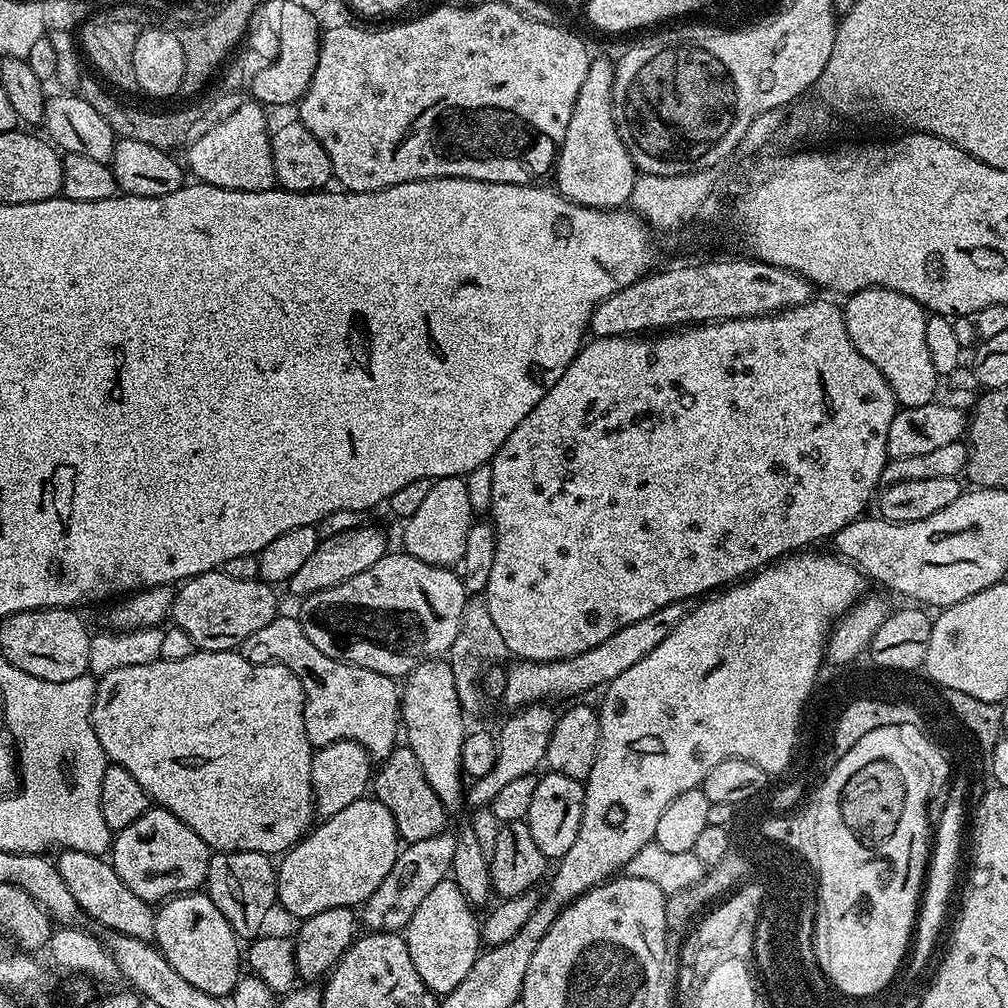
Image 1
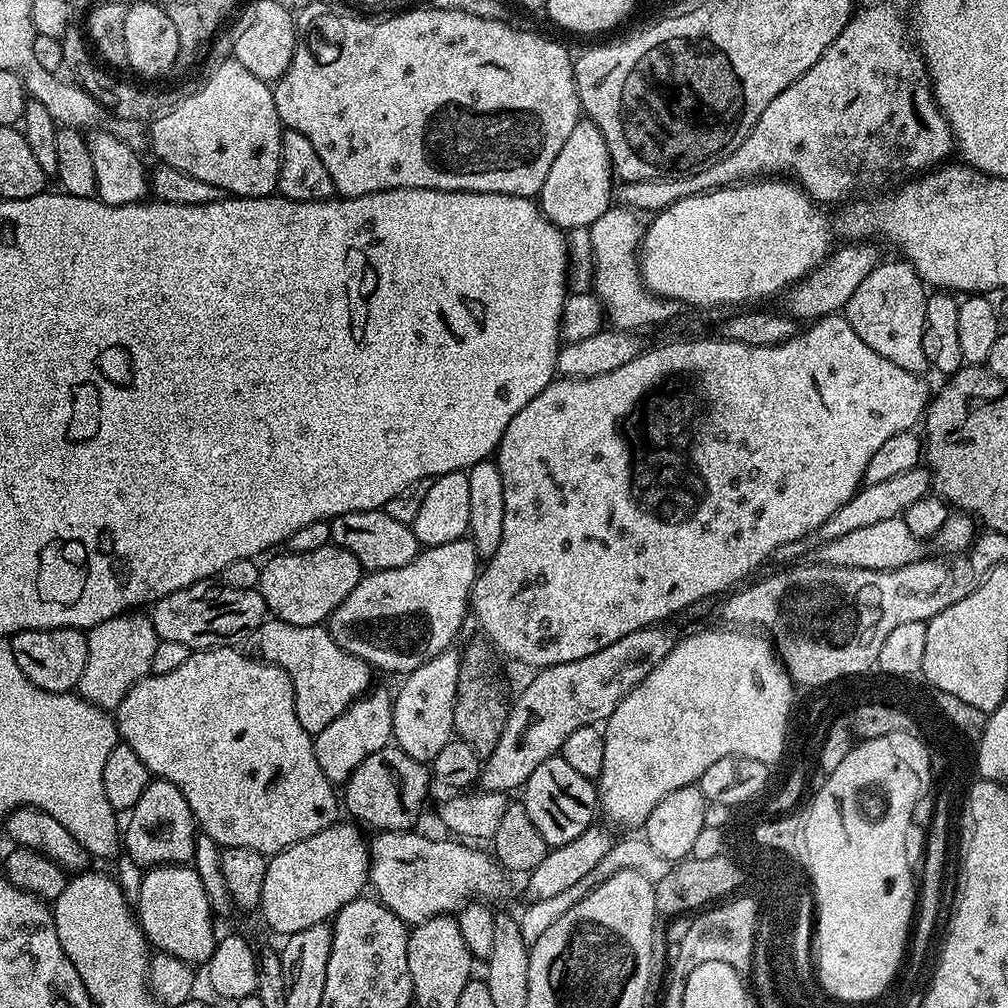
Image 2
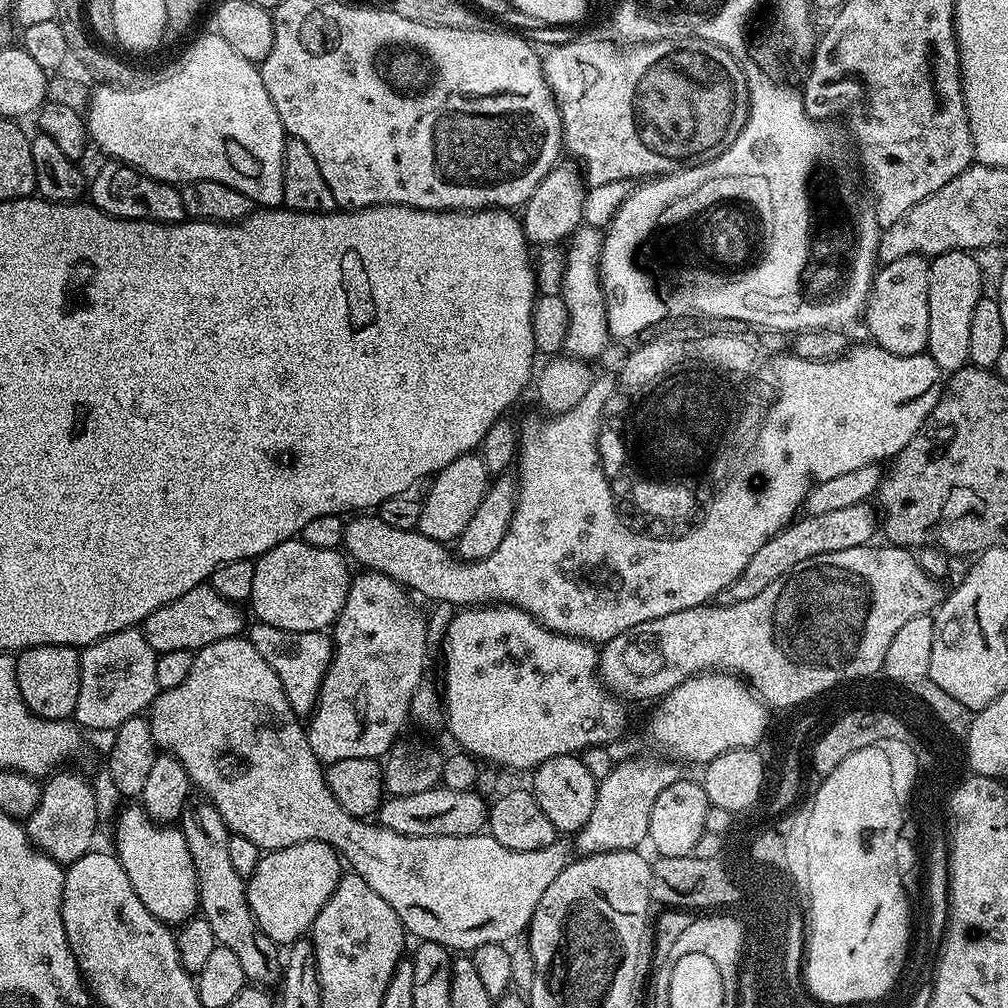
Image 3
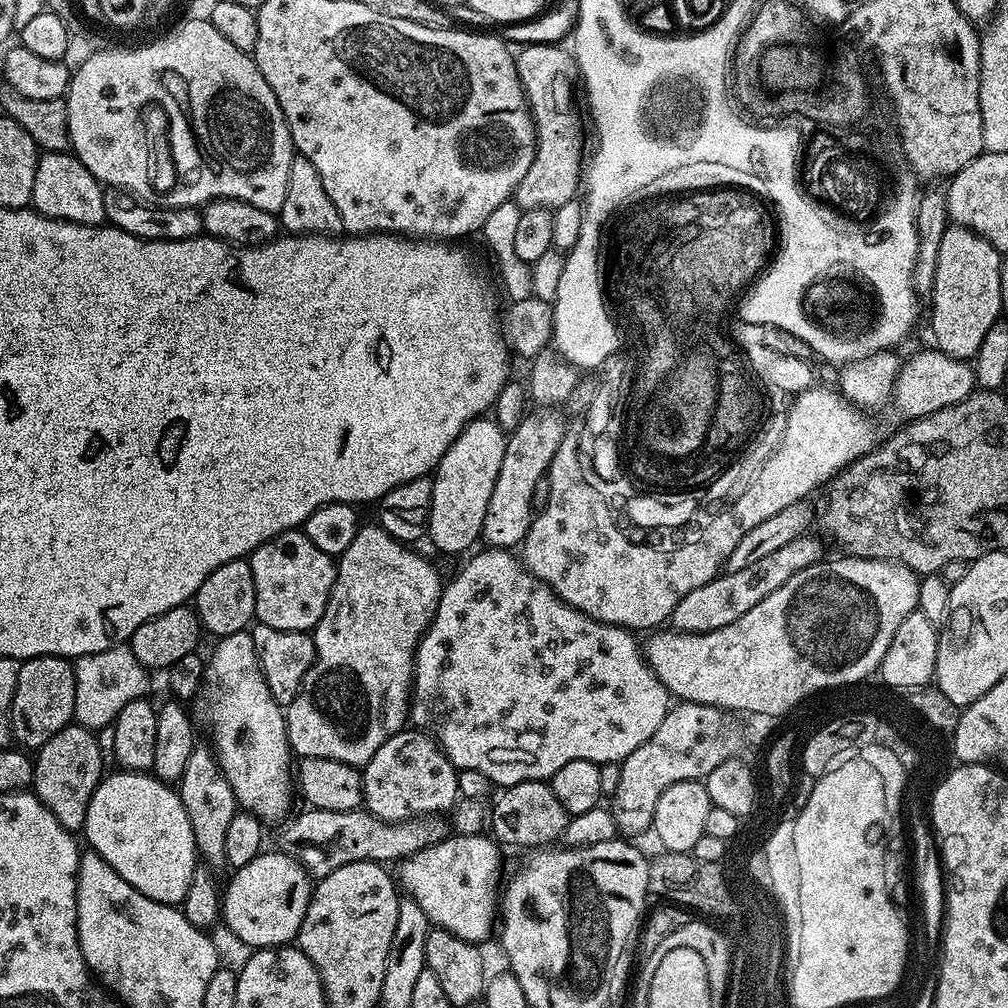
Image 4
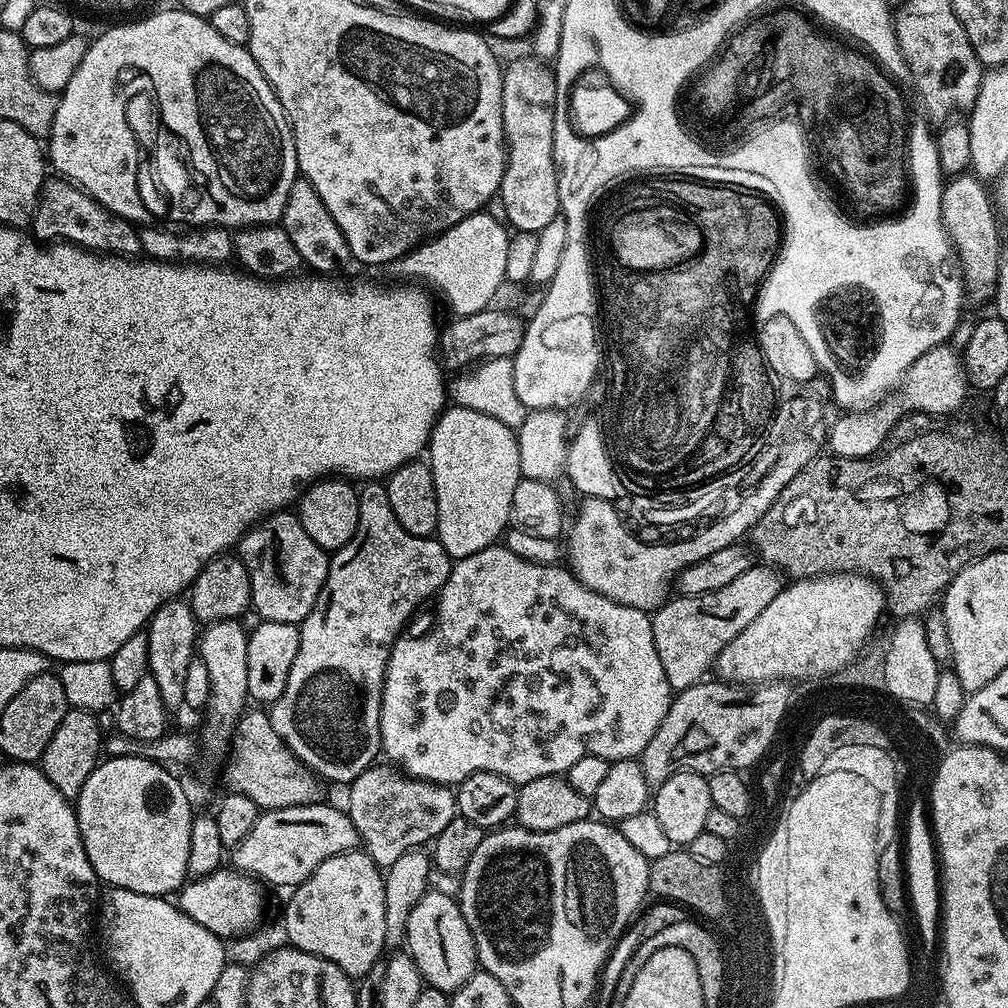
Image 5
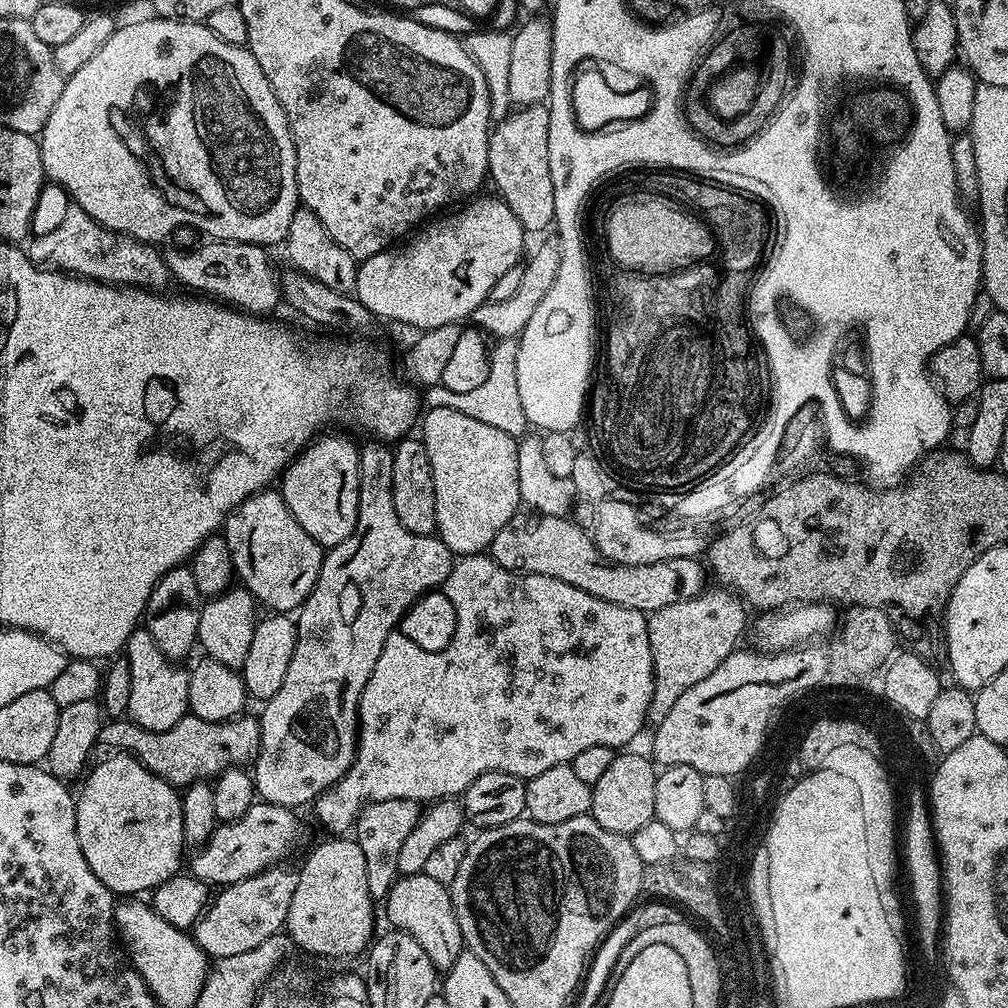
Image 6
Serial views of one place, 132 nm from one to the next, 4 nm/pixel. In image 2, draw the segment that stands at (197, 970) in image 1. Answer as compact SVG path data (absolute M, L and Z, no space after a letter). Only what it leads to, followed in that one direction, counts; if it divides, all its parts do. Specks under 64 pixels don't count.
M183 864L152 866L140 880L140 893L134 896L134 912L140 929L153 949L163 955L182 958L193 966L207 965L216 950L218 931L212 925L214 913L195 868Z

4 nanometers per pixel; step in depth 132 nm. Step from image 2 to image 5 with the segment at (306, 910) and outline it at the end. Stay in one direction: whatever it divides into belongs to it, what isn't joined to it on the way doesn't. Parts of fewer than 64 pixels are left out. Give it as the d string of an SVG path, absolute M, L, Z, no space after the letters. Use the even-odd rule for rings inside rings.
M222 866L209 876L197 876L179 889L178 906L198 926L206 926L216 936L233 938L255 933L261 927L260 911L264 908L265 885L247 872ZM232 871L232 872L231 872Z

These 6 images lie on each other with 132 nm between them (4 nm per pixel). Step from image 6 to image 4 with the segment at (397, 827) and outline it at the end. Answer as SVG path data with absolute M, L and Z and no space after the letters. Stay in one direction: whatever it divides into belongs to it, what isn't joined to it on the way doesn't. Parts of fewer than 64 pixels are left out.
M401 730L390 738L386 738L386 742L378 746L378 754L374 754L374 758L370 758L370 762L362 768L363 807L379 820L385 820L391 824L429 814L447 813L458 800L458 782L456 781L458 770L450 762L448 755L429 733L419 730L408 731Z

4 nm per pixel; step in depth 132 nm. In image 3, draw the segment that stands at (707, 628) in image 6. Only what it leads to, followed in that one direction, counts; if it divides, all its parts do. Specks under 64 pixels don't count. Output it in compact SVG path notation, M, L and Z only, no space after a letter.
M865 502L858 506L846 506L839 510L830 510L827 514L805 515L797 518L770 542L758 549L758 554L750 558L746 570L738 574L738 578L730 589L731 599L735 602L746 602L746 598L754 598L754 594L762 594L770 582L782 578L798 562L806 562L806 558L818 558L818 554L834 554L834 550L854 550L854 546L872 544L872 535L878 532L878 512L871 503Z

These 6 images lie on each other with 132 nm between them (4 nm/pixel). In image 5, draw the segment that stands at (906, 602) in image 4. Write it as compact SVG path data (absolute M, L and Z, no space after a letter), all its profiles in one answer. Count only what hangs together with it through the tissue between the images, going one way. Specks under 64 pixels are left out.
M831 572L828 576L809 576L796 578L784 587L722 650L722 654L716 659L715 671L720 671L721 681L733 684L734 682L746 682L751 679L761 680L763 677L800 677L814 676L817 673L830 672L840 668L846 658L860 656L863 653L864 643L872 636L880 615L885 615L886 601L884 590L872 579L871 576L862 576L859 572Z

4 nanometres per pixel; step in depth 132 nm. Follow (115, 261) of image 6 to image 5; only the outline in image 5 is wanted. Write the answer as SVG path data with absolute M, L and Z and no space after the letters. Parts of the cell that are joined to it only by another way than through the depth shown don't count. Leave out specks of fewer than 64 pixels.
M63 178L45 179L36 204L36 214L30 225L31 235L41 242L67 242L79 244L92 252L103 252L110 256L136 258L141 255L140 234L131 220L114 216L77 184Z

